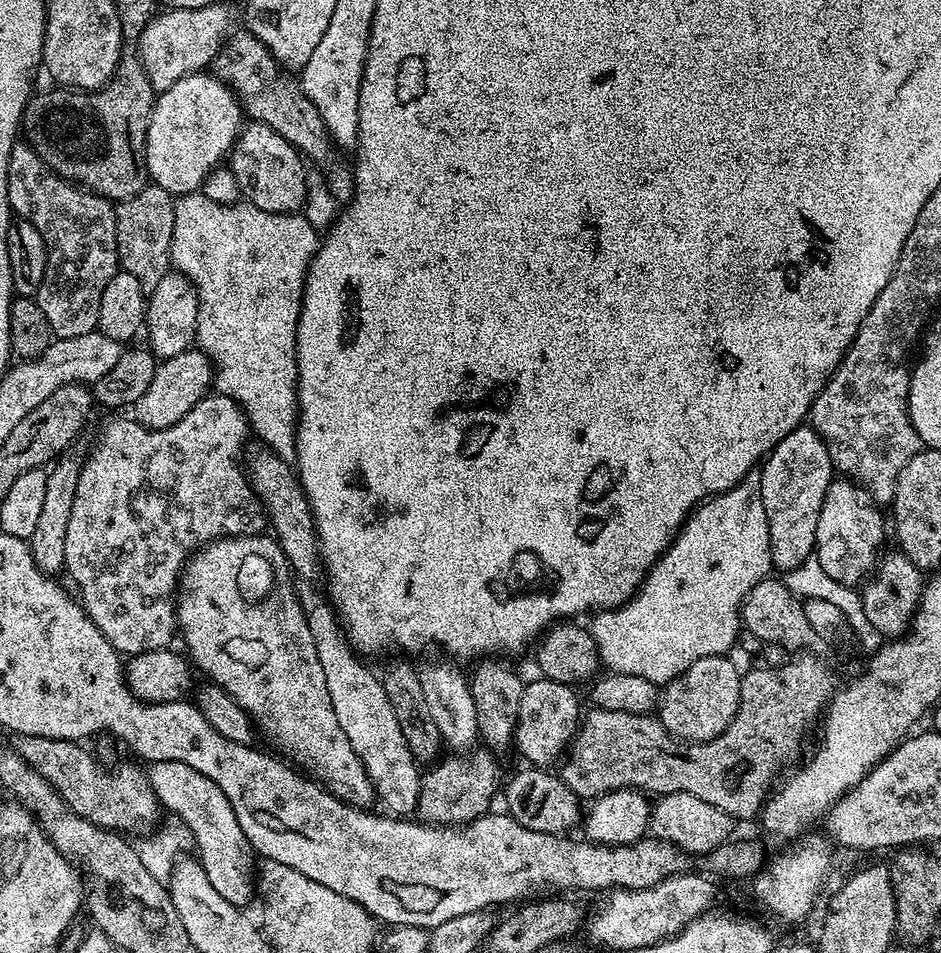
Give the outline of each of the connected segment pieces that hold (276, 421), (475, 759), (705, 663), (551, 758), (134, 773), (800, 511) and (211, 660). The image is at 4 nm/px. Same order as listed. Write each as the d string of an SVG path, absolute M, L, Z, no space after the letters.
M197 190L194 192L188 192L185 196L179 197L176 200L176 209L174 210L174 234L172 235L172 263L171 267L183 274L183 276L196 287L196 293L200 299L200 305L198 306L198 322L196 323L196 338L195 343L198 345L199 351L205 352L208 359L211 360L214 369L214 388L219 395L229 396L233 402L240 407L245 416L248 417L248 423L251 431L256 432L261 436L263 443L270 449L274 450L278 454L278 458L282 458L288 465L295 465L296 462L296 418L298 415L298 409L296 407L296 331L298 330L298 318L300 317L300 303L304 297L304 279L308 273L308 267L310 262L316 256L316 250L320 247L321 237L318 235L318 231L310 226L310 223L302 214L295 212L271 212L270 210L258 210L258 206L247 202L237 202L235 204L219 204L218 202L210 202L210 198L204 196L203 191Z
M479 751L471 754L448 754L452 755L448 757L445 755L421 775L415 815L423 823L433 826L469 824L491 809L488 807L492 804L492 795L500 780L500 764L496 761L499 759L491 751Z
M727 655L723 656L707 656L706 658L698 658L698 662L691 664L686 671L680 676L676 676L668 684L663 685L662 691L658 696L658 719L662 722L662 726L666 726L666 730L676 739L694 744L701 744L707 740L718 738L726 730L726 726L730 726L730 722L734 722L734 714L738 714L740 709L740 677L741 669L736 669L736 664Z
M543 678L535 679L529 679L522 690L522 703L518 706L516 715L514 748L528 759L529 765L547 769L565 755L572 737L578 731L582 711L580 712L580 700L572 693L573 689L569 685Z
M16 736L14 747L18 755L62 797L69 809L98 827L121 834L144 834L157 823L158 801L143 767L124 764L121 768L103 768L84 749L83 743L74 740Z
M801 426L790 430L782 442L768 453L759 469L762 482L762 506L766 506L766 522L770 526L770 554L773 569L789 570L802 566L814 556L815 531L818 529L818 516L821 513L827 488L834 479L834 469L830 454L822 438L810 426Z
M271 535L223 536L193 552L180 573L176 619L191 663L199 671L201 668L211 683L225 688L239 702L253 725L268 735L273 749L289 752L293 756L291 759L309 777L325 785L332 795L347 804L368 806L376 800L370 778L358 754L354 754L342 726L338 726L334 706L330 706L326 678L318 662L318 649L314 647L310 626L306 626L304 611L296 597L293 573L280 545Z

